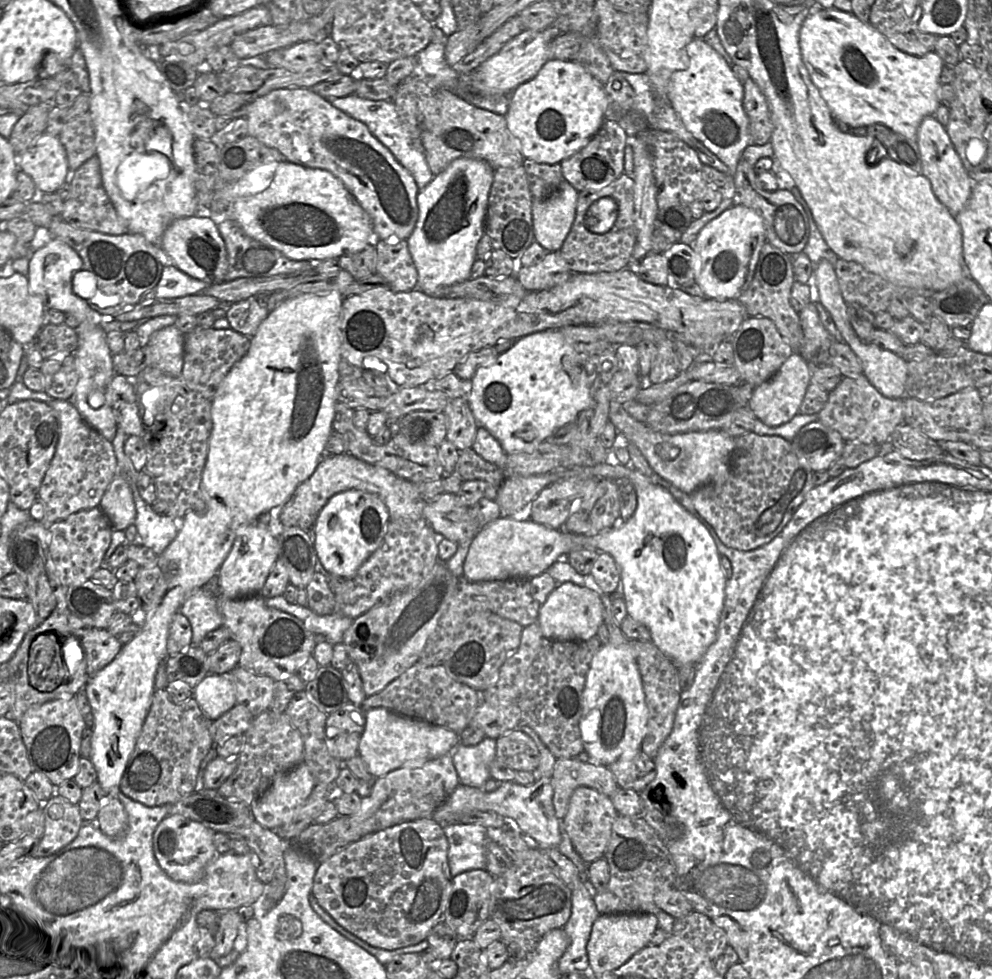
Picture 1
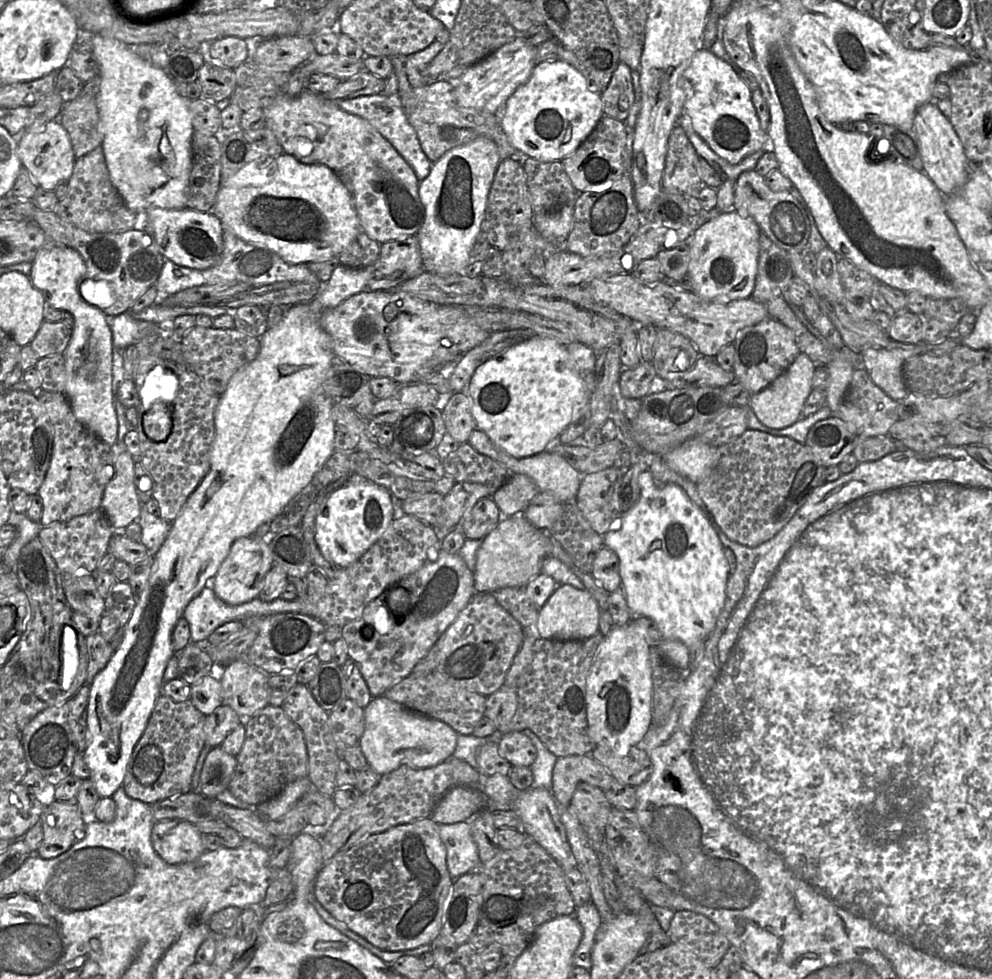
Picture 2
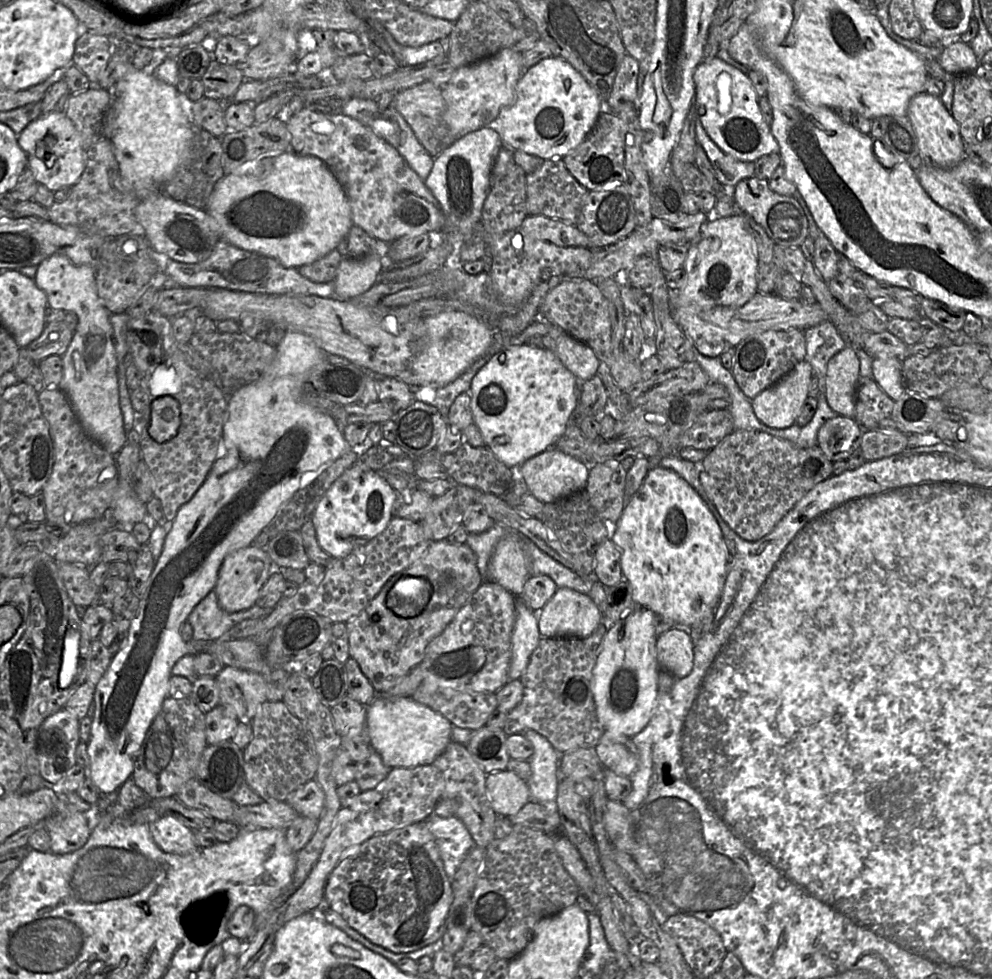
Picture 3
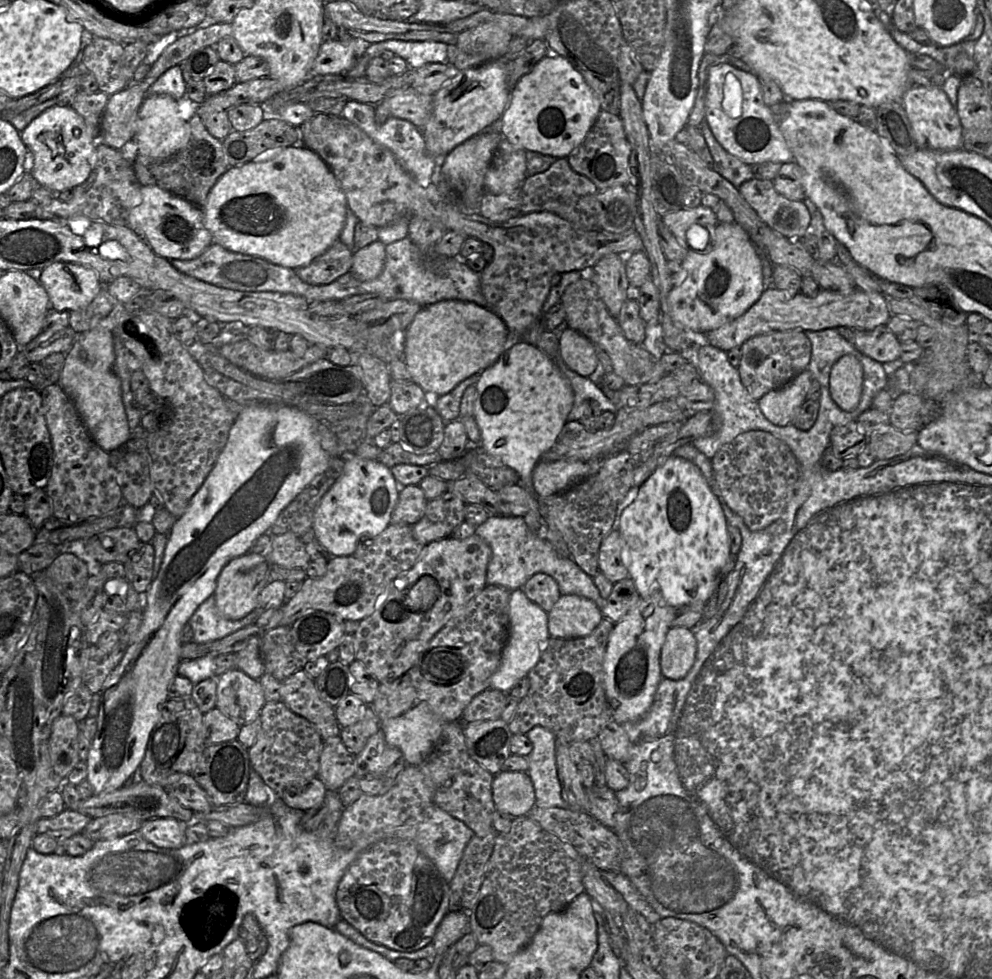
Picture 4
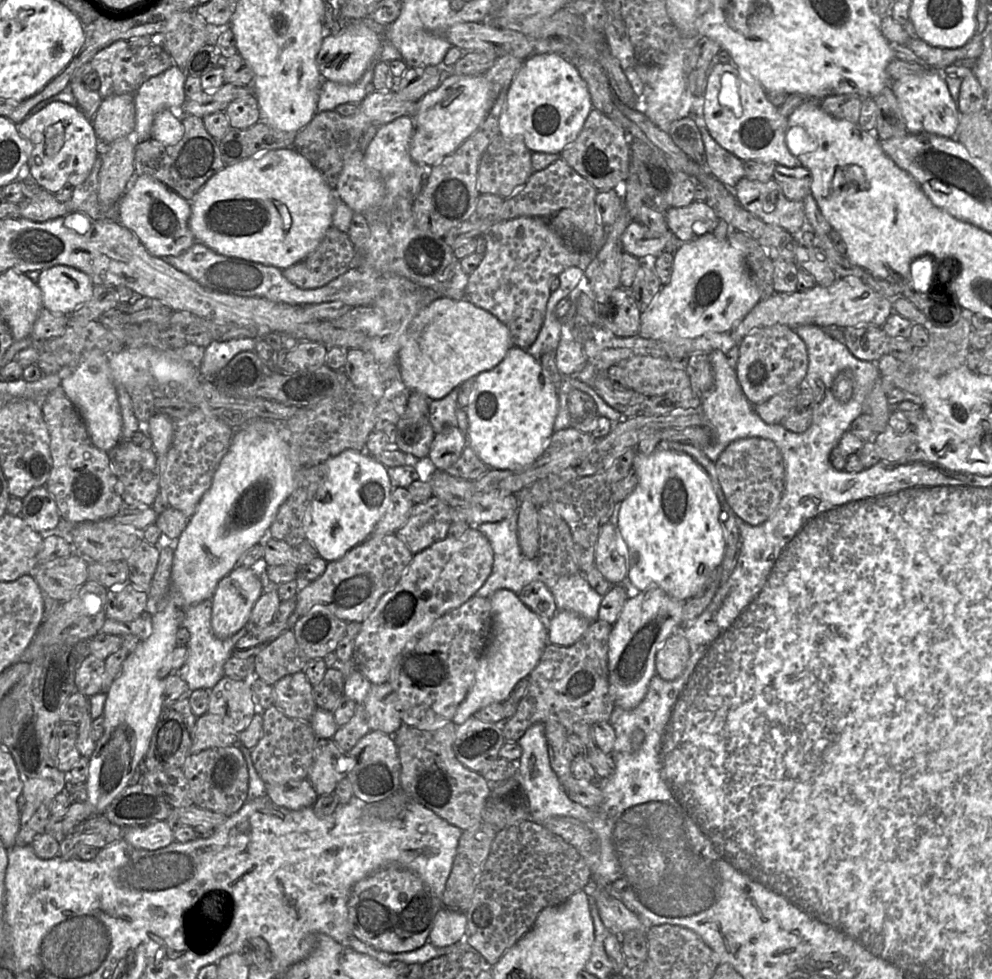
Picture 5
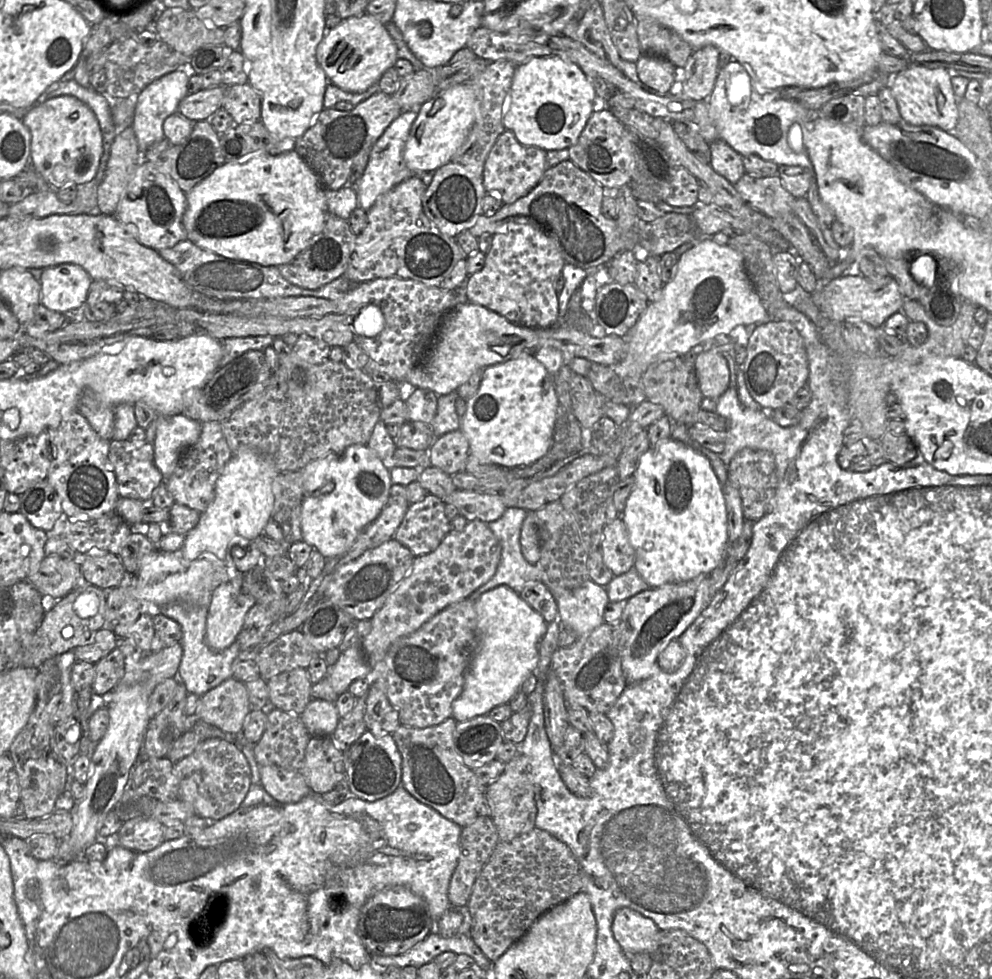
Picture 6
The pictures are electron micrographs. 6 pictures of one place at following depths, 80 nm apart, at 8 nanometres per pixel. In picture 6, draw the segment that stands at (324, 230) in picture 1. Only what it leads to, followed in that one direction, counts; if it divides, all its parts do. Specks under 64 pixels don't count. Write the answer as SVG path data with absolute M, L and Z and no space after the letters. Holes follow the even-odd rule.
M295 151L258 153L245 163L226 162L199 182L187 194L182 224L187 240L225 258L280 266L291 262L323 229L328 208L325 189L317 175Z

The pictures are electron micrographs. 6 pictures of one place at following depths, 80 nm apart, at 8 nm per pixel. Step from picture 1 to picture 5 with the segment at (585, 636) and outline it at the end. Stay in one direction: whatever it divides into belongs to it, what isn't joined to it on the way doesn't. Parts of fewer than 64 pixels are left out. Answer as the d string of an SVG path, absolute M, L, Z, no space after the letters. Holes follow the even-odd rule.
M558 610L546 623L547 642L556 646L570 646L586 632L590 622L569 610Z

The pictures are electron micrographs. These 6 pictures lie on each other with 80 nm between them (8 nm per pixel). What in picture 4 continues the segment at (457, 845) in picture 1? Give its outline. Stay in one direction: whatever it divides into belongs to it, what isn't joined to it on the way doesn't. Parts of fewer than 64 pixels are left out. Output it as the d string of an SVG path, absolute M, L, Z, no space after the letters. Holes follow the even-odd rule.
M431 805L424 811L424 819L417 824L413 841L433 861L445 881L450 882L473 835L461 820Z

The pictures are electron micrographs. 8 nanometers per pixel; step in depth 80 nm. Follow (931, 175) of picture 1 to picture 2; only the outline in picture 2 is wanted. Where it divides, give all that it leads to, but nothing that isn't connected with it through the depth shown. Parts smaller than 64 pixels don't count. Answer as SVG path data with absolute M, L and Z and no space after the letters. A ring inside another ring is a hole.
M934 100L918 108L913 129L920 144L924 173L944 196L961 189L969 177L965 151L949 118L942 114Z

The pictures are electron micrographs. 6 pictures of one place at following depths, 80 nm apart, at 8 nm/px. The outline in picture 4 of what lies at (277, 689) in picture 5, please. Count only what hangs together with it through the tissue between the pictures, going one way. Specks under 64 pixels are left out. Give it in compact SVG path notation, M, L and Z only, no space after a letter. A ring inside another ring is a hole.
M299 670L281 681L281 701L296 715L310 722L323 742L340 736L339 726L333 707L323 701L311 679Z

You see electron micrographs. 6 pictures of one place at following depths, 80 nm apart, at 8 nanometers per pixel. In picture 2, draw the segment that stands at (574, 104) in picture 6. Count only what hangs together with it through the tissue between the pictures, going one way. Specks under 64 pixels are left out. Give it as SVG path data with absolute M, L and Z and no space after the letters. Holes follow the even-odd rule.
M557 59L535 64L530 77L508 98L499 112L509 142L525 157L550 162L571 155L603 116L601 93L590 89L585 76Z

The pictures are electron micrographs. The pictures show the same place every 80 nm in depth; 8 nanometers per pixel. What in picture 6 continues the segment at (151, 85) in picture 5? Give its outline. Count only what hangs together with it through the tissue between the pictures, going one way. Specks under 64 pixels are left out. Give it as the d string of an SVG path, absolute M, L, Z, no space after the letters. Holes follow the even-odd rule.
M188 68L177 69L154 80L137 95L131 128L135 134L140 154L144 154L152 144L165 138L163 122L168 116L178 113L179 103L188 95L187 84L191 75L196 74L192 74Z

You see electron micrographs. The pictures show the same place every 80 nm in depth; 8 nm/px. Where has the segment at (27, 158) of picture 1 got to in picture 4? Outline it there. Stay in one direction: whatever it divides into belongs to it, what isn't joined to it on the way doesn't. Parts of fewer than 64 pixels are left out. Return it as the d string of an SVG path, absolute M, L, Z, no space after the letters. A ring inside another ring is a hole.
M57 104L34 118L21 132L21 140L33 156L31 175L56 194L83 183L93 167L97 142L88 133L84 119L69 105Z

